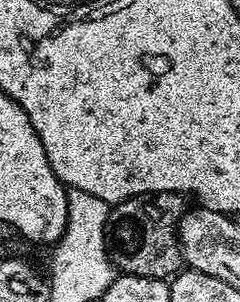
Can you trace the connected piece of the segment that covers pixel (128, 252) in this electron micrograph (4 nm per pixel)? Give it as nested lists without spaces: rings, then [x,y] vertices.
[[[164,192],[151,197],[124,199],[115,204],[108,212],[108,224],[104,230],[113,268],[126,275],[171,280],[185,266],[178,234],[180,219],[186,210],[184,203],[185,196]]]

